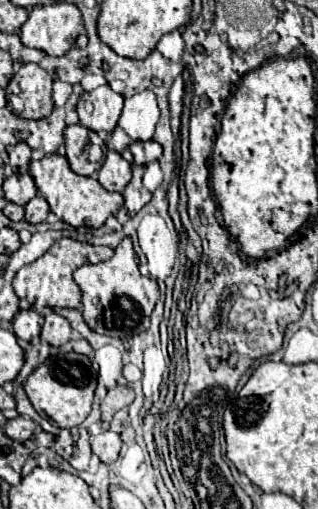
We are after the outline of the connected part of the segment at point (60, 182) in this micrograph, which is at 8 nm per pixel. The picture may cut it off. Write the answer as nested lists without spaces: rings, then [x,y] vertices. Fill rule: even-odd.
[[[53,153],[45,155],[41,161],[31,161],[29,173],[35,179],[39,195],[49,203],[51,211],[71,227],[101,227],[109,215],[115,215],[121,209],[123,197],[121,193],[105,191],[97,179],[81,177],[69,169],[65,157]]]

